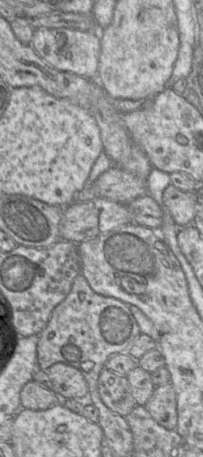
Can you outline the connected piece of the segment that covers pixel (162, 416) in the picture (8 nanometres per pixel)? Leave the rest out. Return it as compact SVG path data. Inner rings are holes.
M171 383L155 387L144 407L159 425L168 430L176 430L177 394Z

